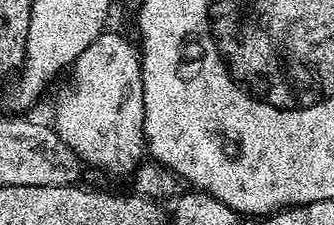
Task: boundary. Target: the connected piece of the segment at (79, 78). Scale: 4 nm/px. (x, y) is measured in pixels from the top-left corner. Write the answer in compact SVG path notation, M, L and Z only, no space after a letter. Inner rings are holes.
M104 30L85 51L79 55L70 69L71 81L67 89L55 100L55 132L72 148L84 165L100 168L111 176L130 177L145 156L143 139L143 65L139 62L139 50L123 36Z

